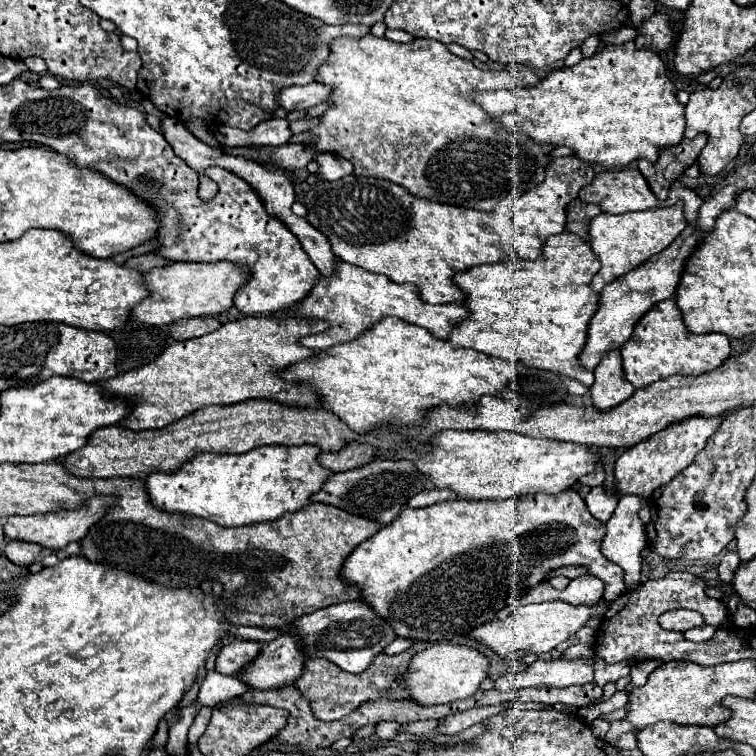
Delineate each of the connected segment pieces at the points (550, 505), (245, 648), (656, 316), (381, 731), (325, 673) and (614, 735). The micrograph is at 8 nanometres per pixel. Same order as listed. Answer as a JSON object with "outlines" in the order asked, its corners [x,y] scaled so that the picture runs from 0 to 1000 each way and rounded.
{"outlines":[[[[753,646],[750,651],[742,653],[700,653],[700,656],[689,656],[689,659],[673,659],[673,661],[594,661],[594,664],[583,664],[583,667],[573,667],[565,672],[536,672],[530,677],[530,683],[525,688],[520,688],[517,693],[507,696],[499,706],[493,706],[488,714],[478,717],[467,733],[459,735],[459,743],[451,751],[451,765],[459,772],[467,772],[475,778],[475,791],[488,799],[499,815],[504,815],[509,823],[517,825],[517,831],[522,833],[525,841],[538,844],[538,847],[552,847],[552,849],[586,849],[586,847],[597,847],[602,841],[618,841],[618,836],[623,836],[626,831],[647,823],[655,817],[655,812],[665,804],[665,799],[671,802],[671,791],[673,788],[684,788],[692,786],[700,775],[708,775],[713,770],[721,767],[721,762],[742,749],[774,749],[779,751],[779,759],[792,762],[800,770],[800,794],[811,796],[816,794],[824,783],[827,783],[827,770],[824,770],[824,754],[806,743],[798,733],[795,733],[795,714],[800,709],[800,693],[795,693],[790,685],[782,683],[782,677],[776,675],[774,661],[769,659],[769,653],[758,646]]],[[[300,847],[300,852],[292,857],[287,873],[284,873],[284,886],[300,894],[311,894],[319,889],[345,860],[343,849],[332,847]]],[[[880,397],[848,421],[848,426],[840,431],[837,444],[821,458],[821,471],[829,503],[840,513],[853,513],[890,495],[922,497],[930,492],[940,492],[967,471],[967,458],[959,442],[919,444],[917,439],[911,439],[903,429],[903,418],[893,397]]],[[[501,955],[501,958],[496,960],[496,974],[507,976],[507,979],[515,979],[515,976],[520,976],[520,974],[525,971],[528,960],[530,960],[530,958],[525,958],[525,955]]],[[[530,862],[522,868],[499,865],[491,881],[478,892],[462,892],[435,873],[406,873],[401,878],[401,892],[393,897],[388,907],[396,910],[396,915],[409,926],[411,939],[422,952],[451,952],[485,926],[541,926],[541,918],[536,915],[530,899],[538,889],[544,868],[544,862]]],[[[812,954],[808,958],[806,968],[802,971],[800,980],[813,987],[813,979],[824,970],[837,967],[839,962],[827,954]]]]}

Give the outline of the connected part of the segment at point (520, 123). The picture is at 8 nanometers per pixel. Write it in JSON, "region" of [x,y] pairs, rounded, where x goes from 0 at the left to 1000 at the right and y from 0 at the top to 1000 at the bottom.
{"region":[[[840,56],[792,63],[787,74],[771,77],[758,90],[729,95],[713,114],[628,122],[626,132],[665,169],[681,169],[713,190],[753,193],[763,201],[763,209],[798,222],[829,220],[848,209],[869,214],[874,198],[901,190],[906,175],[906,140],[896,132],[896,114],[882,103],[880,85],[866,69],[853,63],[845,66]]]}

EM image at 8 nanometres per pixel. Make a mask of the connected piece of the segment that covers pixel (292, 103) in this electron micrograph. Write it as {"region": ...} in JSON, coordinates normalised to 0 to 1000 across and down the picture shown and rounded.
{"region":[[[419,108],[403,111],[403,114],[382,114],[369,122],[369,138],[382,148],[385,146],[403,146],[417,138],[433,135],[438,127],[438,119],[440,116],[435,116],[430,111],[419,111]]]}

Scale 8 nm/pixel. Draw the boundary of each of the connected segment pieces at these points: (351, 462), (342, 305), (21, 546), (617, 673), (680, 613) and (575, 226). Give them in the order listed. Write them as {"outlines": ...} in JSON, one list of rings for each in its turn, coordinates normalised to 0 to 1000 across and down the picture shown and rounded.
{"outlines":[[[[467,585],[467,587],[459,587],[456,593],[451,593],[448,598],[427,598],[422,603],[422,614],[440,624],[456,624],[456,622],[483,616],[496,603],[499,603],[499,593],[493,593],[491,587]]],[[[448,344],[443,362],[438,368],[425,368],[419,378],[409,386],[409,392],[390,405],[390,415],[403,418],[403,421],[425,421],[438,429],[433,439],[403,444],[398,450],[401,458],[425,466],[443,455],[464,452],[467,447],[478,444],[480,439],[485,439],[488,434],[493,434],[501,423],[512,418],[530,421],[549,431],[560,431],[578,447],[591,447],[597,434],[620,418],[620,410],[612,402],[581,402],[581,405],[565,402],[557,397],[552,378],[525,376],[525,373],[517,373],[507,362],[483,360],[475,352]]],[[[12,714],[9,722],[7,722],[7,735],[9,735],[17,746],[30,749],[30,751],[36,751],[38,746],[44,746],[44,743],[52,738],[54,730],[57,730],[57,725],[49,722],[49,720],[41,720],[41,717]]],[[[787,870],[784,884],[787,884],[787,899],[784,899],[784,905],[790,905],[792,910],[798,910],[803,902],[819,899],[819,897],[829,894],[832,886],[835,886],[835,878],[832,878],[832,876],[800,878],[800,873],[790,873],[790,870]]],[[[885,807],[880,812],[872,815],[872,825],[880,831],[880,833],[896,833],[896,836],[906,836],[911,831],[922,831],[922,828],[930,828],[930,817],[925,815],[925,810],[919,807]]],[[[758,265],[750,275],[750,304],[779,317],[779,291],[795,283],[795,275],[787,270],[774,270],[769,265]]]]}

